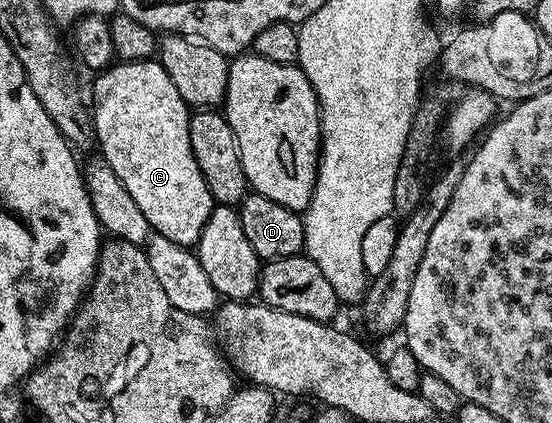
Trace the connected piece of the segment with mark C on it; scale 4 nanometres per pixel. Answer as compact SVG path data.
M151 58L133 63L117 62L108 70L99 72L95 79L90 110L99 154L108 162L110 169L118 173L118 181L126 185L126 193L134 197L138 209L142 209L142 217L146 217L155 234L174 241L174 245L195 248L202 237L202 229L206 229L214 200L210 189L206 189L198 161L194 161L194 149L190 149L190 108L182 101L178 89L174 89L170 73L166 73L159 61Z

